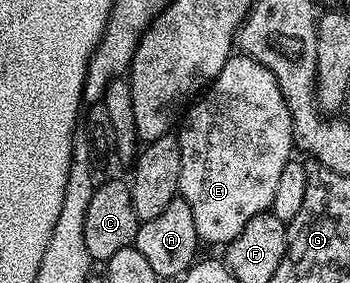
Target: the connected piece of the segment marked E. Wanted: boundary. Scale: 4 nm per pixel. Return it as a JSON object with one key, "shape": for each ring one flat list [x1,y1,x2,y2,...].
{"shape":[[232,55,202,96,182,114,178,129,181,147,179,196,193,207,193,224,197,226,200,242,226,247,241,235,241,231,245,231,249,219,270,210,281,170,287,161,292,160,295,136,285,95,271,69,252,57]]}

